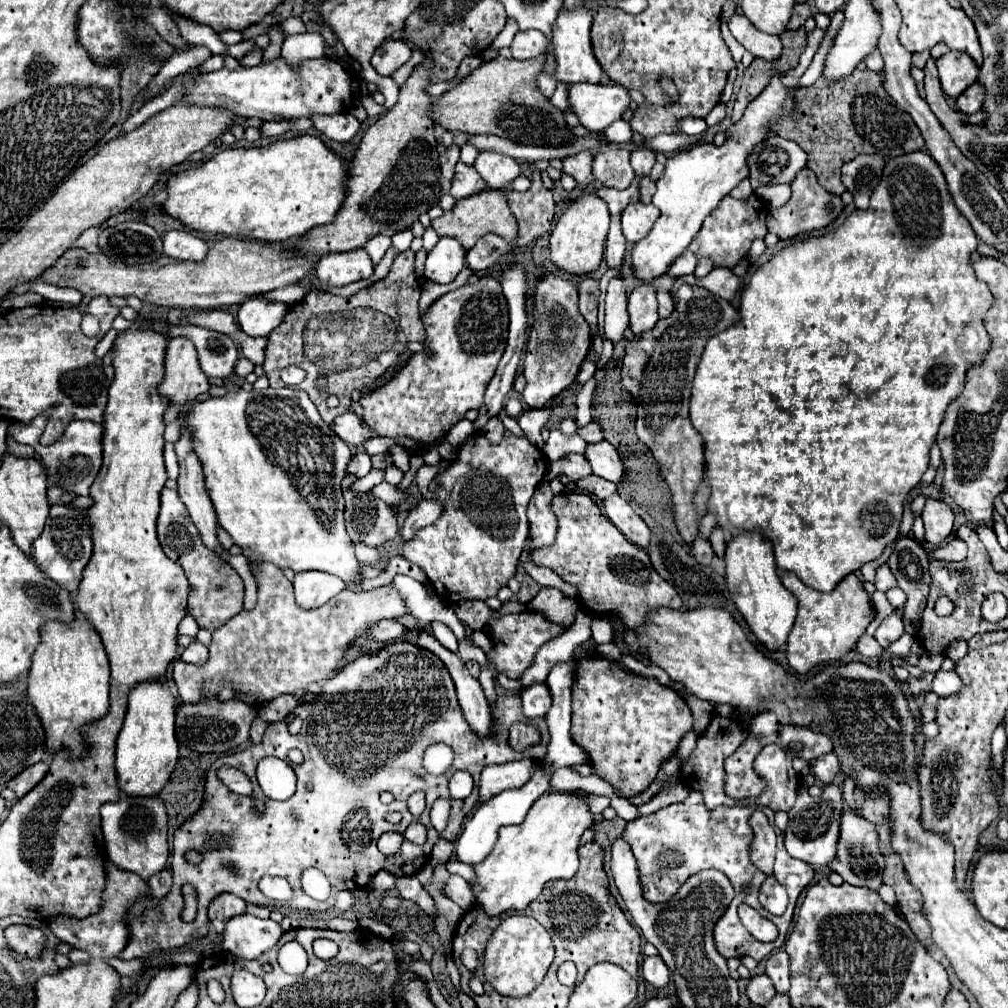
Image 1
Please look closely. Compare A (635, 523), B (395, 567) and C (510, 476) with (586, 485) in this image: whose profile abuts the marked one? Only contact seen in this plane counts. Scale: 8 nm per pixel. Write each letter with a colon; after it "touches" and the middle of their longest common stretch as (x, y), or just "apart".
A: touches (608, 496)
B: apart
C: apart

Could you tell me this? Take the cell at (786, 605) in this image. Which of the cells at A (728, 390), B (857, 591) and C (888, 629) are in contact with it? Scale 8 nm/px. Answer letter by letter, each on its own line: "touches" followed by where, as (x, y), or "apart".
A: touches (763, 538)
B: touches (796, 609)
C: apart

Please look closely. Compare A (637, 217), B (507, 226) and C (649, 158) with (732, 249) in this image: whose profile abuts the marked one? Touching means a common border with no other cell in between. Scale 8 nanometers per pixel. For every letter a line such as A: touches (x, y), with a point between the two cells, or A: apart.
A: apart
B: apart
C: apart

